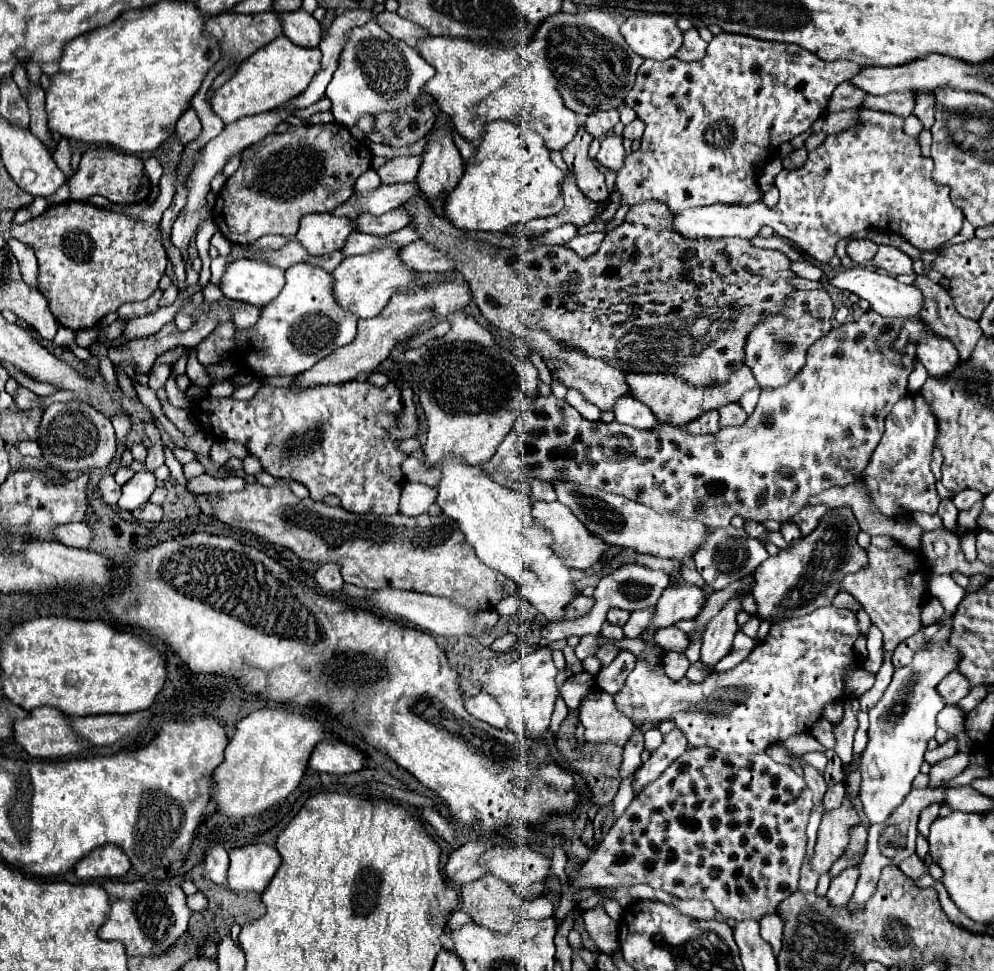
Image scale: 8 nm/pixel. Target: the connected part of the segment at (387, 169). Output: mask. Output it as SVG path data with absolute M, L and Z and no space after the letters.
M399 156L389 160L385 166L377 170L383 184L397 184L397 182L411 182L417 176L421 166L421 156Z

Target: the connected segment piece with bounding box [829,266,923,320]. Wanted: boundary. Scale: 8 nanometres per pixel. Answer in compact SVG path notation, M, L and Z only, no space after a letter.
M853 266L847 270L839 270L833 278L829 278L829 284L839 288L839 290L847 290L857 294L859 298L867 300L871 310L875 310L881 316L889 316L889 318L905 318L905 320L921 320L919 310L921 310L921 292L915 286L909 284L899 284L895 278L863 268L863 266Z

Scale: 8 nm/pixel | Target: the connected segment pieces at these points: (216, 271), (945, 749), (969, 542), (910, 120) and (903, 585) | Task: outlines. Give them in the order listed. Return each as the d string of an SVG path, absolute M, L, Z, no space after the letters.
M217 256L217 258L213 258L211 260L211 272L213 272L213 276L211 276L211 282L213 284L219 284L221 282L221 274L225 272L225 258L221 258L221 256Z
M951 736L945 744L939 745L934 750L927 750L924 755L924 759L930 765L934 765L937 762L951 757L957 753L957 738Z
M975 530L967 532L967 536L961 538L961 548L965 552L965 560L973 562L977 558L977 554L975 554Z
M907 116L907 118L903 120L903 132L905 132L907 136L917 138L921 130L923 130L923 128L921 128L921 124L919 124L919 122L917 122L913 116Z
M869 544L865 548L867 552L867 566L861 568L855 574L849 574L841 580L841 588L851 594L861 608L869 614L871 624L877 626L883 634L883 666L877 672L877 680L873 684L871 690L867 690L865 694L861 694L857 700L861 704L861 710L869 712L873 708L873 704L879 702L879 698L883 696L885 688L891 682L893 676L893 650L909 636L913 636L915 632L921 630L921 608L927 600L927 578L929 578L929 570L925 568L925 560L921 558L921 554L917 556L915 550L909 550L905 546L895 544L893 548L877 548L873 544Z

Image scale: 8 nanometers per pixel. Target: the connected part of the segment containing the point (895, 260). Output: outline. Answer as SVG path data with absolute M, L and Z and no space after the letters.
M879 246L873 264L889 274L913 274L911 258L893 246Z

